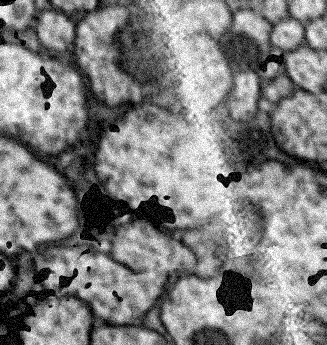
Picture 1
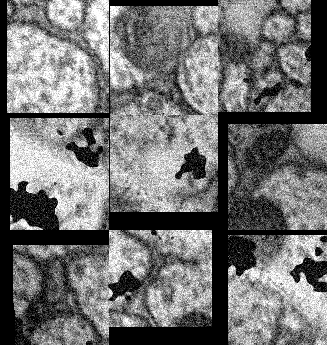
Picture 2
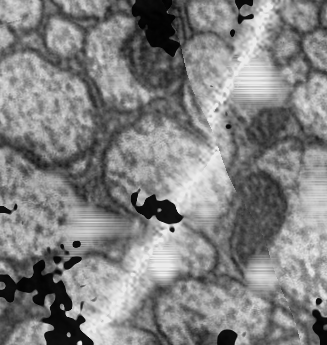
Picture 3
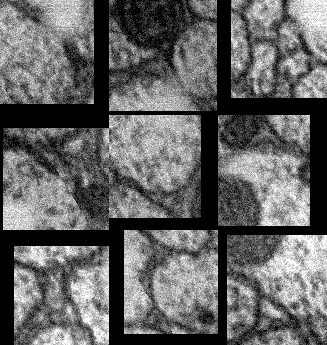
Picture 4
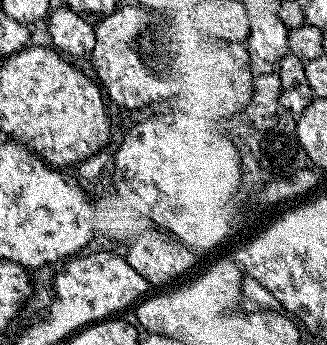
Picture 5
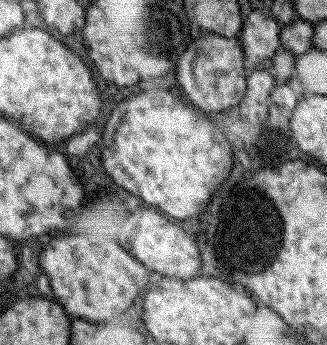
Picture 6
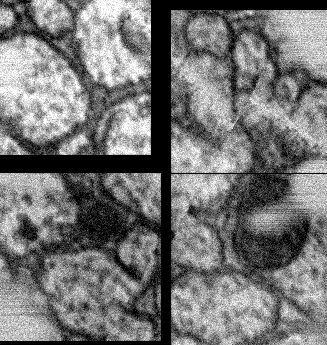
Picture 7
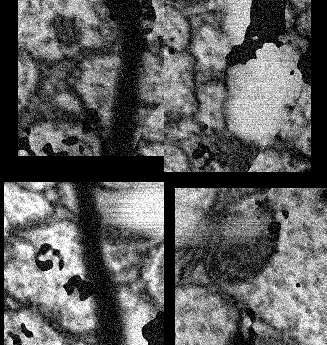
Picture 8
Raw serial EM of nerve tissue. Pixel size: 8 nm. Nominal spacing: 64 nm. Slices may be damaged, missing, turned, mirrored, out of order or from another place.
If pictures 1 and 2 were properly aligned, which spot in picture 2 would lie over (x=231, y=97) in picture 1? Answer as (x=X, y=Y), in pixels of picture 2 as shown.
(x=225, y=90)

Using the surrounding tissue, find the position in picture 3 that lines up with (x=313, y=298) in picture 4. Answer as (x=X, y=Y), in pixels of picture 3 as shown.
(x=314, y=285)

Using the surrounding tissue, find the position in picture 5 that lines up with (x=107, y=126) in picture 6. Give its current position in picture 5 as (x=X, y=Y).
(x=118, y=150)

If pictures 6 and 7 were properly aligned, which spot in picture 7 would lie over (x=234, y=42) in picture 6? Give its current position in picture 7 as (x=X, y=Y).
(x=224, y=62)

